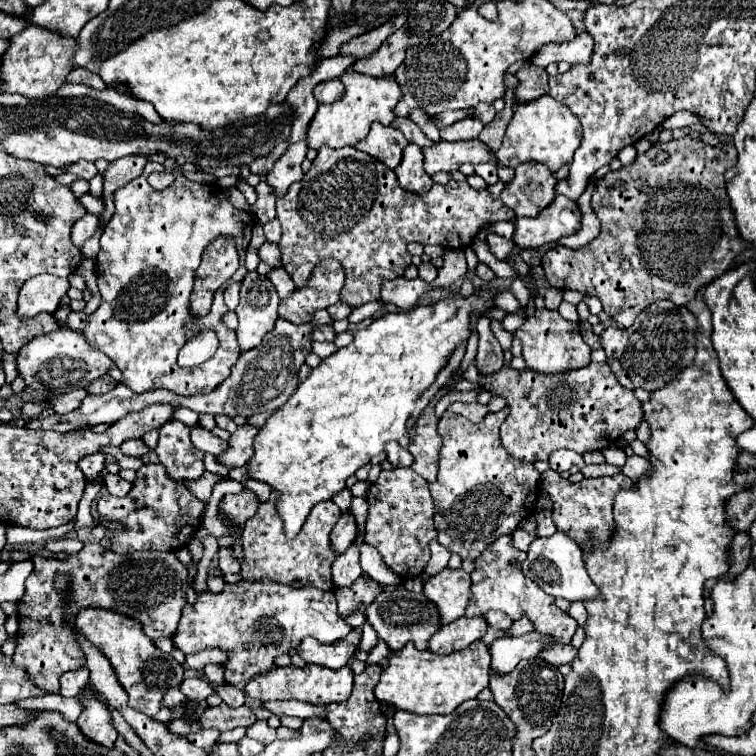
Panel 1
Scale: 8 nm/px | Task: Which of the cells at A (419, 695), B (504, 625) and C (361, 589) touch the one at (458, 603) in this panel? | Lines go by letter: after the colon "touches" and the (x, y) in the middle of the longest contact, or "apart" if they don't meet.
A: apart
B: apart
C: apart

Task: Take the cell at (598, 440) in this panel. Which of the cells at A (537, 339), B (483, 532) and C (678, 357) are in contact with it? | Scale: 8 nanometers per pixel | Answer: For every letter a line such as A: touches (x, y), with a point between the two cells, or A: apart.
A: touches (560, 372)
B: touches (502, 444)
C: touches (618, 379)

